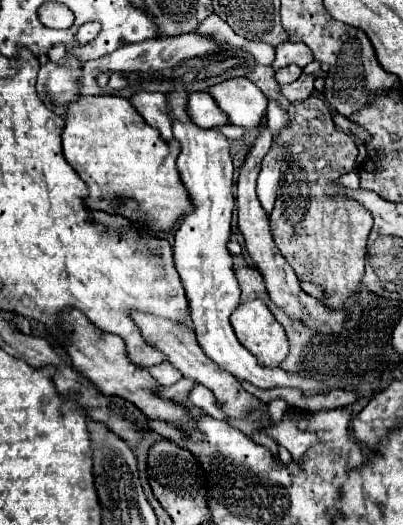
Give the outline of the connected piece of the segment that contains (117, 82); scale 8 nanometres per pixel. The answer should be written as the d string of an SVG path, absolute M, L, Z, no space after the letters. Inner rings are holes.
M185 34L175 38L153 38L131 46L121 46L113 54L85 62L81 94L131 98L139 90L169 94L175 88L185 88L189 92L201 92L213 84L229 80L231 76L249 76L255 66L257 62L249 52L221 44L213 36Z

